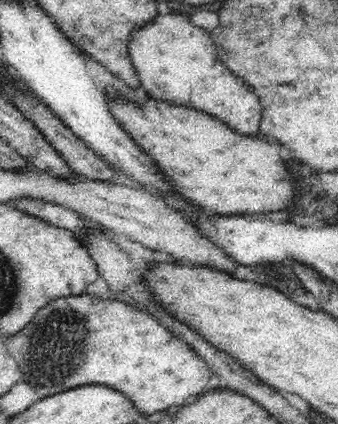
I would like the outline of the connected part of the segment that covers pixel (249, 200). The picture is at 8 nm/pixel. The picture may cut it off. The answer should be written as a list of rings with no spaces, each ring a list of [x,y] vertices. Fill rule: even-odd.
[[[142,91],[142,98],[137,102],[133,98],[108,97],[105,94],[105,101],[109,106],[109,111],[115,119],[125,129],[127,134],[133,138],[137,147],[145,152],[145,155],[153,159],[153,165],[165,180],[169,180],[169,185],[173,192],[183,196],[187,200],[201,206],[206,212],[215,214],[253,215],[253,213],[275,213],[285,207],[295,197],[295,184],[291,179],[291,173],[287,171],[283,159],[281,159],[281,147],[277,143],[261,141],[256,137],[245,137],[244,134],[237,133],[225,122],[219,121],[216,117],[211,117],[201,109],[193,109],[187,105],[169,105],[168,98],[152,97],[151,93]]]

